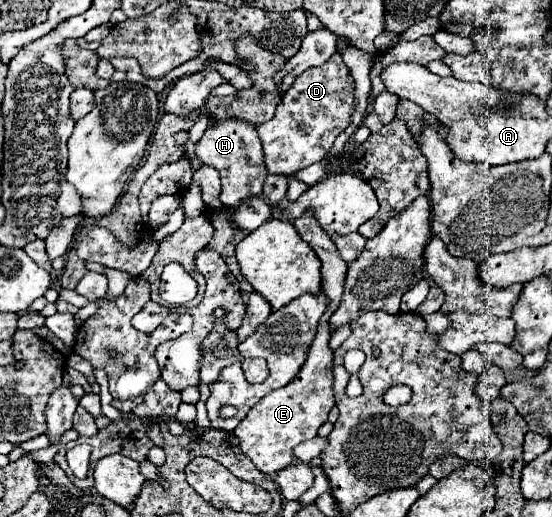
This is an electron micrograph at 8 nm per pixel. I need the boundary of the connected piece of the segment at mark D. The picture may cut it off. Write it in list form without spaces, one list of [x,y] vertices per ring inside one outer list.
[[[333,55],[325,65],[303,71],[285,91],[273,119],[265,121],[257,131],[265,151],[265,165],[269,173],[289,175],[321,161],[331,149],[337,135],[349,125],[353,103],[353,77],[345,67],[341,55]]]

